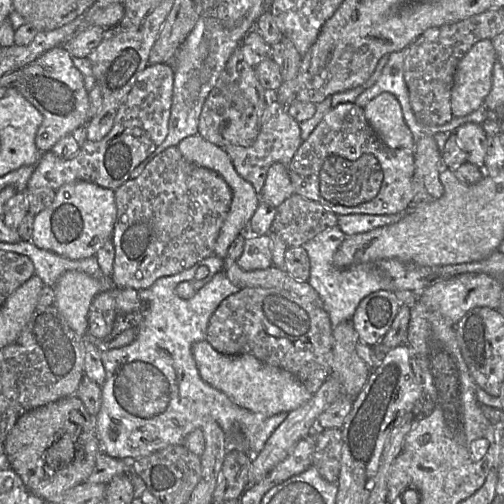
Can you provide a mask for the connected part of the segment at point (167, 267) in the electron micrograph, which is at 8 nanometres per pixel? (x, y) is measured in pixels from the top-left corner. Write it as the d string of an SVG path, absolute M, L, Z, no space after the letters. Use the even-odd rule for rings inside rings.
M177 146L155 156L135 179L129 179L115 192L117 209L113 229L115 258L111 281L114 287L142 290L158 278L177 274L214 255L221 226L227 216L232 191L215 171L187 161Z

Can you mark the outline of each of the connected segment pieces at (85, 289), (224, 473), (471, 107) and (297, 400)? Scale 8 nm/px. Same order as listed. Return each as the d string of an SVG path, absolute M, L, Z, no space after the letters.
M66 271L53 287L54 305L68 325L80 336L88 333L88 313L96 295L102 292L102 283L84 272Z
M231 450L227 452L214 491L214 503L238 499L249 486L249 472L252 466L248 453Z
M490 39L474 44L461 59L451 92L453 117L463 117L484 105L491 90L493 65L497 54Z
M207 340L195 342L191 351L201 378L225 393L234 403L253 413L265 416L290 413L308 402L313 395L296 376L280 367L264 363L253 355L226 355L215 350Z

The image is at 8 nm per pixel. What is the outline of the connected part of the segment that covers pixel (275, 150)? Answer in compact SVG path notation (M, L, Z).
M265 91L266 109L258 136L250 146L228 145L222 147L230 157L237 173L248 181L260 194L264 187L269 167L274 163L289 165L296 151L302 144L300 124L287 111L287 108L273 100L274 91Z

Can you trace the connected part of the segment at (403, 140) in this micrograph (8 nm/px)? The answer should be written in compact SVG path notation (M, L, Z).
M383 92L363 109L370 126L385 145L391 149L414 152L416 145L413 134L404 120L401 105L393 94Z

